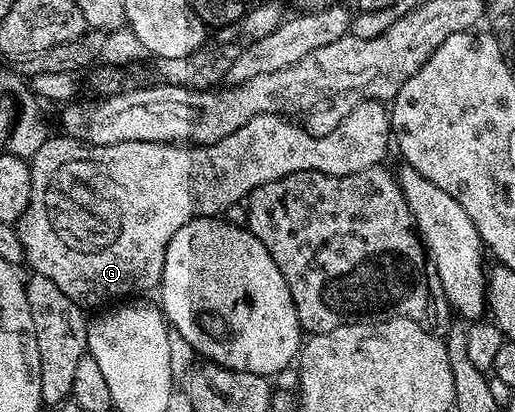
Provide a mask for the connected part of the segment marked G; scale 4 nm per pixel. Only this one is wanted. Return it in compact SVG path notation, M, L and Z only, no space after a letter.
M366 100L357 103L348 111L349 115L338 124L334 130L326 132L322 138L316 138L308 134L301 126L292 126L292 121L276 114L260 114L247 124L243 124L231 136L223 136L210 146L195 146L192 144L178 144L175 142L116 142L106 146L90 146L82 144L77 138L68 136L50 136L45 141L43 148L35 152L35 156L29 162L31 168L31 200L29 207L23 212L23 216L16 222L17 238L21 242L21 250L25 254L25 262L28 269L35 274L47 276L47 280L55 280L55 285L71 296L73 302L78 302L83 308L89 306L101 306L112 303L114 300L125 300L130 296L145 296L148 290L156 291L161 284L163 276L163 260L167 256L167 244L183 224L187 224L192 218L211 218L224 215L224 210L229 210L237 201L248 199L252 190L263 184L271 184L271 180L279 180L283 176L291 176L300 170L314 170L331 176L351 176L355 172L363 172L363 168L382 165L386 160L385 153L391 150L391 114L386 103L381 100Z

